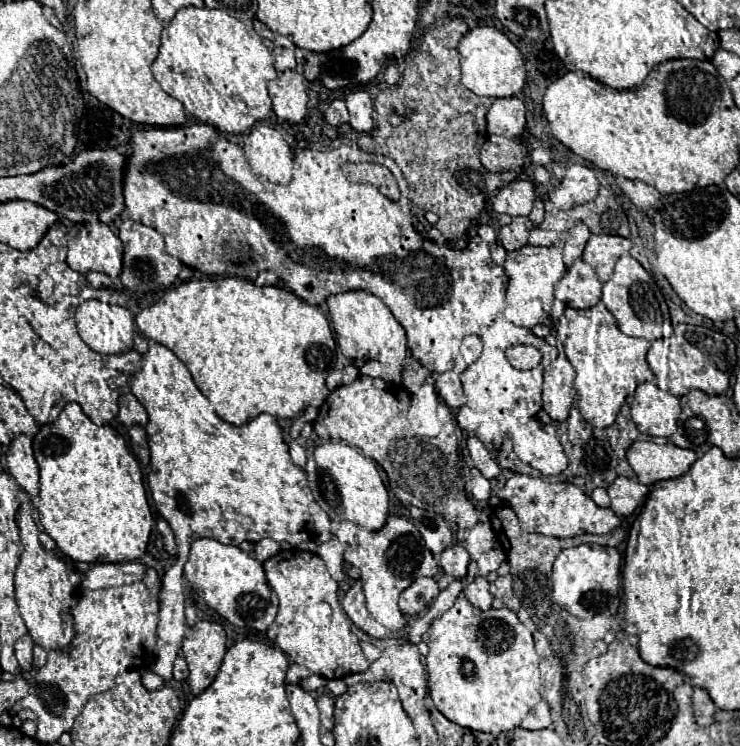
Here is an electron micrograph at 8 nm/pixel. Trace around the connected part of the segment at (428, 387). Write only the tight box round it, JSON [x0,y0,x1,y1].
[407,380,441,436]

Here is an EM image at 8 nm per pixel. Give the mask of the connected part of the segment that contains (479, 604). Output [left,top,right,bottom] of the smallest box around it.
[465,578,491,610]

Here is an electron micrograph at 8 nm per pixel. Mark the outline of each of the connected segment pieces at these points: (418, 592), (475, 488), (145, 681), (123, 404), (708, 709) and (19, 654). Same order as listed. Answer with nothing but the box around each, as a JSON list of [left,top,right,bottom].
[[399,578,439,618],[467,468,493,502],[141,670,165,690],[119,394,147,428],[693,688,715,728],[15,634,33,670]]

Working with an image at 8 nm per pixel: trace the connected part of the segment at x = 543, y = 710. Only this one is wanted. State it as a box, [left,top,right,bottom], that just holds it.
[521,700,551,730]

